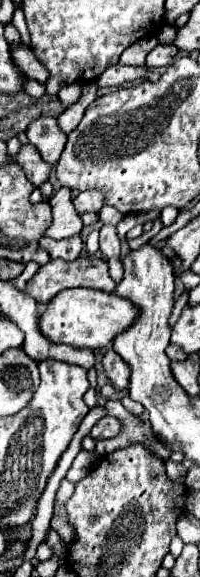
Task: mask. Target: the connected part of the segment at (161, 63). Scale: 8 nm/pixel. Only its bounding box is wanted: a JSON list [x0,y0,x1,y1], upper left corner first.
[147,45,179,67]

